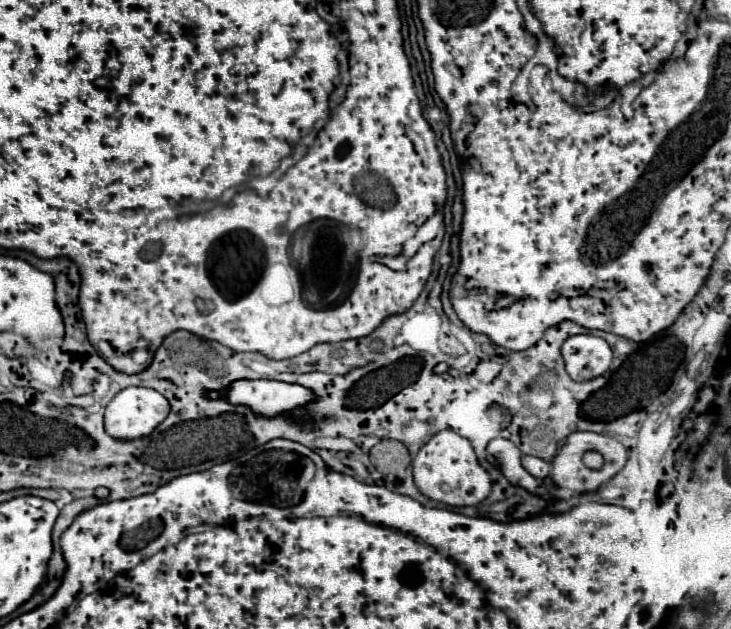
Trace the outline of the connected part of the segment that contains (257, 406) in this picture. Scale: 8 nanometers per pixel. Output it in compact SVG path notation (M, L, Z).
M238 380L232 382L224 394L210 392L210 396L226 396L232 404L250 406L262 416L276 416L280 412L294 410L314 398L308 388L278 380Z

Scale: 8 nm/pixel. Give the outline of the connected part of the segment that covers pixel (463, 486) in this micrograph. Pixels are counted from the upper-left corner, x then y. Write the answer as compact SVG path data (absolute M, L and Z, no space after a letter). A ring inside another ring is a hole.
M450 430L434 434L420 448L412 462L412 472L414 484L424 496L448 507L476 506L488 498L492 488L490 474L480 466L470 442Z

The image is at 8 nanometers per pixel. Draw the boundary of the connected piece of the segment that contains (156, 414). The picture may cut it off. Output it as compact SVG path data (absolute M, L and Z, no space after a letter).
M130 386L120 390L104 408L104 430L116 440L146 438L168 414L168 402L160 406L160 398L152 388Z

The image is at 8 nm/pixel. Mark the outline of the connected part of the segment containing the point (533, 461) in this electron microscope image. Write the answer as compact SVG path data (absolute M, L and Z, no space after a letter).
M522 456L522 466L536 478L536 480L544 480L550 474L550 464L542 458L536 456Z

